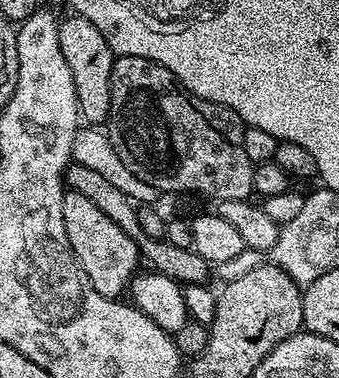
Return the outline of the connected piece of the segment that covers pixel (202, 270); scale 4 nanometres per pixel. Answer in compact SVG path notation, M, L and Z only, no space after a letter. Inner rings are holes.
M71 162L70 166L66 168L64 183L69 190L88 197L88 201L92 201L92 205L96 205L107 217L112 217L112 221L116 221L116 225L120 225L120 229L124 229L124 233L128 233L128 237L132 237L132 241L138 246L139 256L145 262L147 259L150 262L149 266L159 275L166 275L183 285L189 283L205 284L207 282L208 264L204 261L204 257L200 257L192 249L179 249L178 246L172 245L164 237L160 239L148 237L148 233L144 233L144 229L140 229L138 224L135 201L122 193L120 189L116 189L116 186L112 185L103 174L96 173L95 170L88 169L85 165Z

